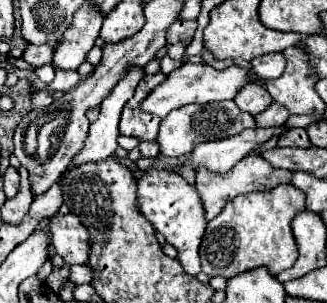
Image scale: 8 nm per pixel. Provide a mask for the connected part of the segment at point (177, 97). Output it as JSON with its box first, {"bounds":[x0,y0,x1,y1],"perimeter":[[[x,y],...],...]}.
{"bounds":[143,63,253,119],"perimeter":[[[183,63],[179,69],[175,69],[155,91],[143,101],[143,111],[155,113],[161,119],[171,113],[173,109],[179,109],[189,103],[211,103],[211,101],[225,101],[225,99],[235,99],[235,95],[245,87],[247,83],[253,83],[253,77],[249,75],[247,69],[241,69],[237,65],[231,65],[223,71],[213,69],[211,65],[205,63]]]}

